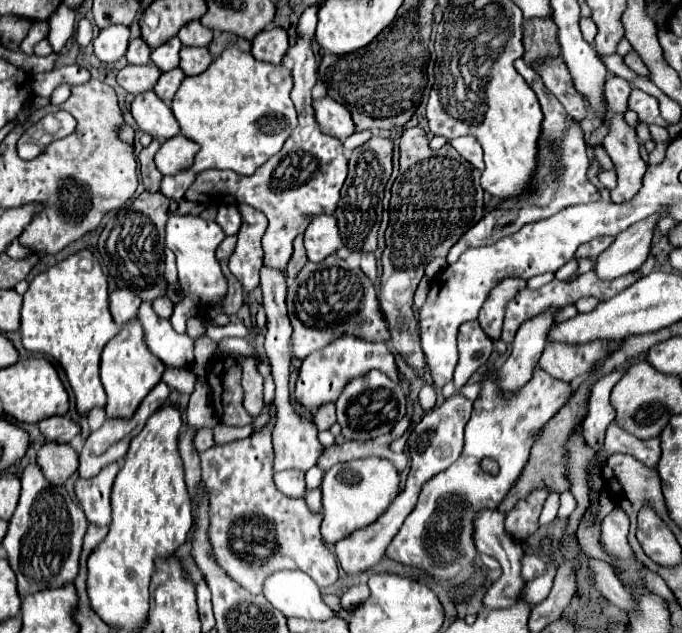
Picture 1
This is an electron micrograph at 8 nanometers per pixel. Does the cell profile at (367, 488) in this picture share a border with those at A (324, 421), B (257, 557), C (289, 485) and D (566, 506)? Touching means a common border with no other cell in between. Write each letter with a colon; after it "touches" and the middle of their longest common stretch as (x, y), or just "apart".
A: apart
B: touches (321, 534)
C: apart
D: apart

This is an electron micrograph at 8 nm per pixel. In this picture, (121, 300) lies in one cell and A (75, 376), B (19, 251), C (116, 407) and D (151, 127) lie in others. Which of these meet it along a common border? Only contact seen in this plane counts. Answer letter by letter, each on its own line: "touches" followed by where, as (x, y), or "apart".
A: touches (110, 312)
B: apart
C: touches (127, 322)
D: apart

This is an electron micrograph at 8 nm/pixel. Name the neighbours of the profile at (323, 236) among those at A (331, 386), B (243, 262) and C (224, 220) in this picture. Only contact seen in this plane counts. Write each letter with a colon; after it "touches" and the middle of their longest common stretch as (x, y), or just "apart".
A: apart
B: apart
C: apart

